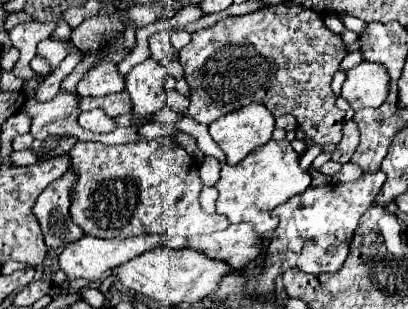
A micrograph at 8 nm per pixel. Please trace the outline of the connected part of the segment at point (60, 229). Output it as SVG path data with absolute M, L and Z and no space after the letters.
M70 164L70 168L58 180L54 180L36 200L34 214L40 222L48 248L56 250L64 244L70 244L72 240L78 240L84 234L70 218L72 188L76 180L78 174Z

